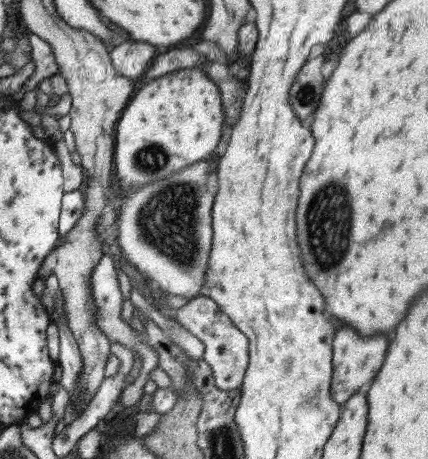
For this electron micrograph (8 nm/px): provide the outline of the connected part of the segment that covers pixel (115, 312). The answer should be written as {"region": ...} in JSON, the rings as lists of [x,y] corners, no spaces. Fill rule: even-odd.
{"region":[[[103,255],[103,257],[99,258],[97,264],[93,266],[91,278],[89,278],[89,285],[91,285],[91,299],[93,299],[93,303],[95,303],[94,315],[96,316],[96,322],[97,325],[99,325],[99,329],[105,333],[107,341],[109,341],[109,343],[123,345],[125,349],[129,349],[133,355],[139,355],[139,359],[141,359],[139,374],[134,381],[128,384],[121,392],[122,406],[132,410],[139,404],[139,400],[143,395],[142,388],[144,383],[149,379],[149,373],[157,368],[157,352],[149,346],[145,334],[132,332],[127,321],[121,319],[121,292],[119,292],[119,284],[115,268],[113,267],[113,261],[111,261],[107,255]]]}

